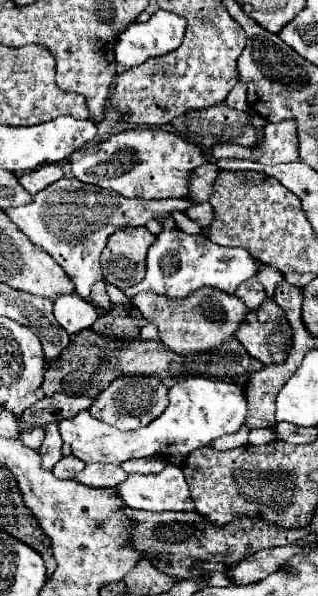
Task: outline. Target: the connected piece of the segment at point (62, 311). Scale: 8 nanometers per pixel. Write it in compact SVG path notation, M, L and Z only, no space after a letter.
M64 294L54 302L54 316L68 334L74 334L90 328L98 320L98 310L76 294Z

